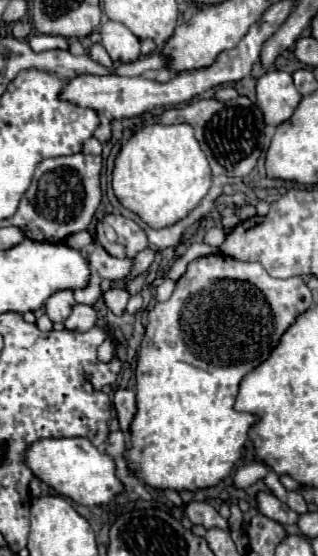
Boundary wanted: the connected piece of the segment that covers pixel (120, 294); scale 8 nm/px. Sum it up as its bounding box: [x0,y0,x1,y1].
[104,286,130,316]

